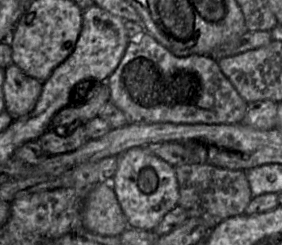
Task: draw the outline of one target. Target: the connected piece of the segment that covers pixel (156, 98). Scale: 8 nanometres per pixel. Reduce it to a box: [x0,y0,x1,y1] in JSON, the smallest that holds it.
[105,31,248,124]

